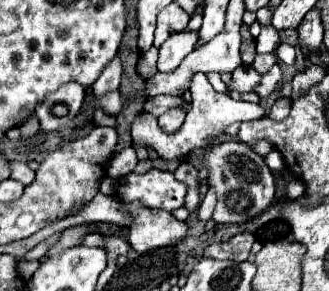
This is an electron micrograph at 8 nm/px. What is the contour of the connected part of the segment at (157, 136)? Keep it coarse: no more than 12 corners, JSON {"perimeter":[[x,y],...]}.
{"perimeter":[[191,77],[191,109],[175,133],[137,115],[133,141],[179,159],[219,141],[235,121],[265,117],[259,103],[213,91]]}

